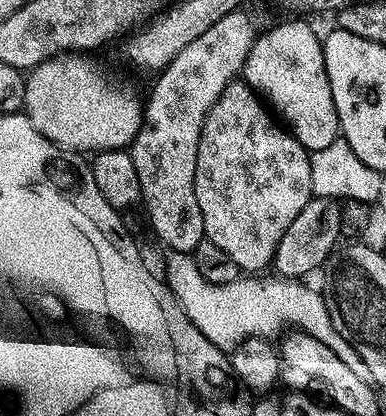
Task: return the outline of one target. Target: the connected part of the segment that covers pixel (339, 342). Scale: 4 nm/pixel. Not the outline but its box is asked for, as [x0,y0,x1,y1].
[164,251,369,378]

